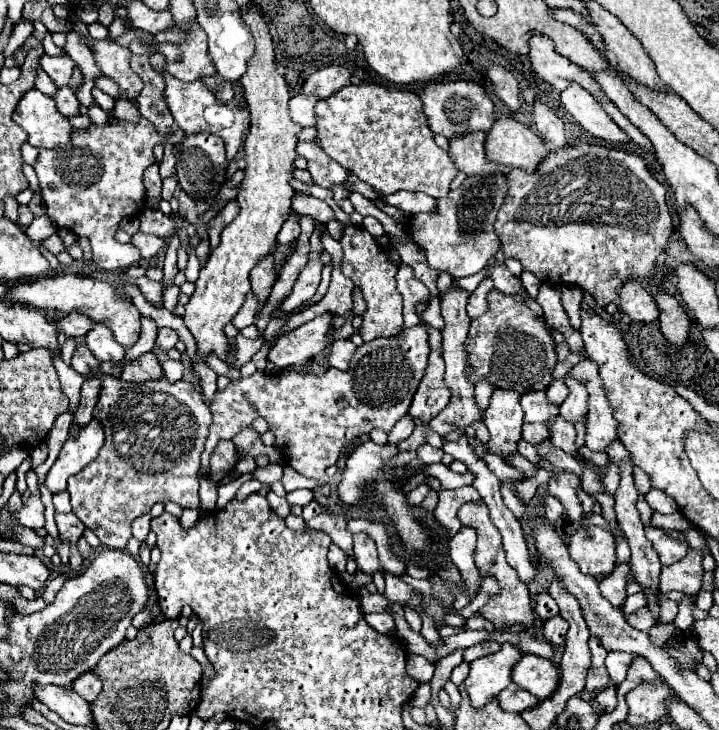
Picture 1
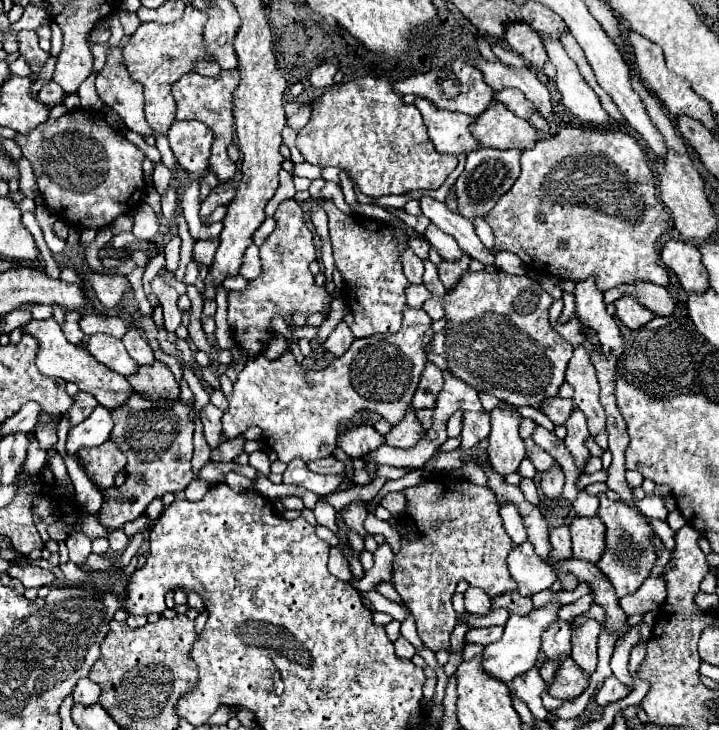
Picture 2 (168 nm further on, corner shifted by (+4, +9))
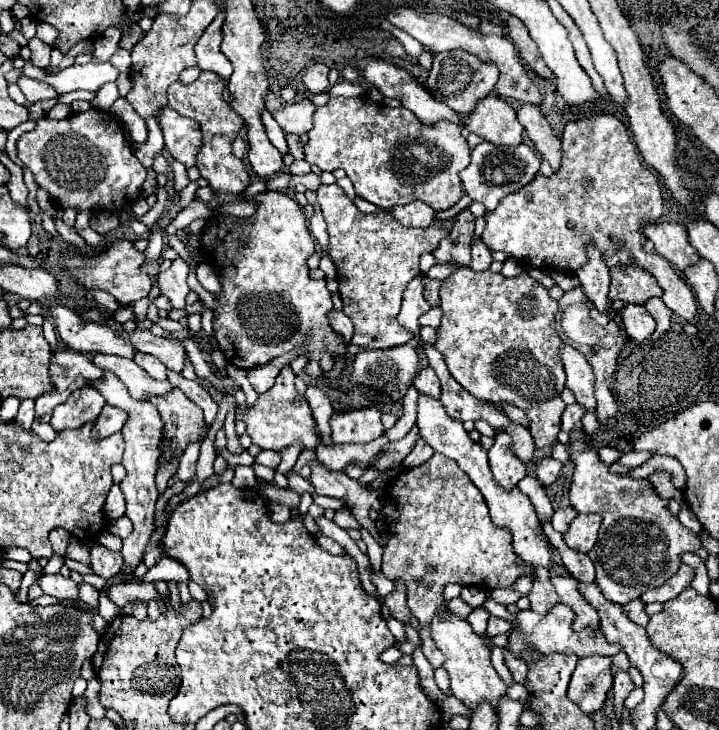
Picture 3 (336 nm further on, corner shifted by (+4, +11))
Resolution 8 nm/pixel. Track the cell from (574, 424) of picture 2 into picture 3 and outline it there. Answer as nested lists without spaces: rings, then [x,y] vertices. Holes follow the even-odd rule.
[[[581,429],[571,433],[571,459],[575,463],[569,501],[579,513],[599,513],[603,517],[595,547],[587,553],[597,569],[597,587],[611,603],[625,605],[641,597],[651,587],[665,585],[681,565],[685,553],[697,553],[701,539],[679,523],[647,479],[615,475],[585,445]]]

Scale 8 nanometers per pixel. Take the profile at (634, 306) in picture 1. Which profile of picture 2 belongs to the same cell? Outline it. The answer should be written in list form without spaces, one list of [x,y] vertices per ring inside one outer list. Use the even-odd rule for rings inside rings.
[[[625,295],[625,299],[617,299],[613,305],[615,305],[617,317],[629,329],[639,329],[639,327],[643,327],[647,321],[651,321],[655,317],[647,307],[643,307],[635,297],[629,297],[629,295]]]

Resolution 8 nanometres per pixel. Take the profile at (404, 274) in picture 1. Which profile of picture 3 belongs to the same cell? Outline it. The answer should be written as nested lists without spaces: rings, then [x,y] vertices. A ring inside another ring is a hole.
[[[461,267],[451,277],[447,277],[441,283],[439,297],[443,321],[435,349],[445,355],[451,375],[477,399],[491,403],[513,403],[523,409],[535,447],[553,445],[561,429],[561,415],[567,407],[561,399],[561,393],[565,389],[565,371],[559,359],[563,341],[555,331],[555,313],[559,309],[557,301],[553,301],[547,289],[527,273],[507,279],[501,273],[477,273],[471,267]]]

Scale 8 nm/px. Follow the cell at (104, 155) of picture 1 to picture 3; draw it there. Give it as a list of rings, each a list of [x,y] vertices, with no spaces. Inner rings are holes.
[[[93,107],[61,121],[49,117],[37,119],[35,129],[19,137],[17,155],[33,171],[39,187],[61,207],[73,207],[77,211],[101,209],[119,213],[141,195],[141,185],[147,177],[147,169],[129,149],[118,119]]]

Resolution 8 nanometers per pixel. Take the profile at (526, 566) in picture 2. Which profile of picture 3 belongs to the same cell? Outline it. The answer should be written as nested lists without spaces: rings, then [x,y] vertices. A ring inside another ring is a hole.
[[[535,567],[535,569],[537,569],[537,581],[533,581],[529,601],[531,601],[533,611],[537,611],[539,615],[545,615],[545,613],[549,613],[549,609],[553,609],[561,601],[549,581],[547,569],[543,569],[543,567]]]

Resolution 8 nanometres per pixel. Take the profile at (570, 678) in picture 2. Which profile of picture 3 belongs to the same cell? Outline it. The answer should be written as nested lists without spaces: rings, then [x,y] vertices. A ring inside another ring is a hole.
[[[593,655],[577,661],[575,673],[567,689],[567,697],[585,713],[595,713],[603,709],[603,703],[611,687],[613,687],[611,657]]]

